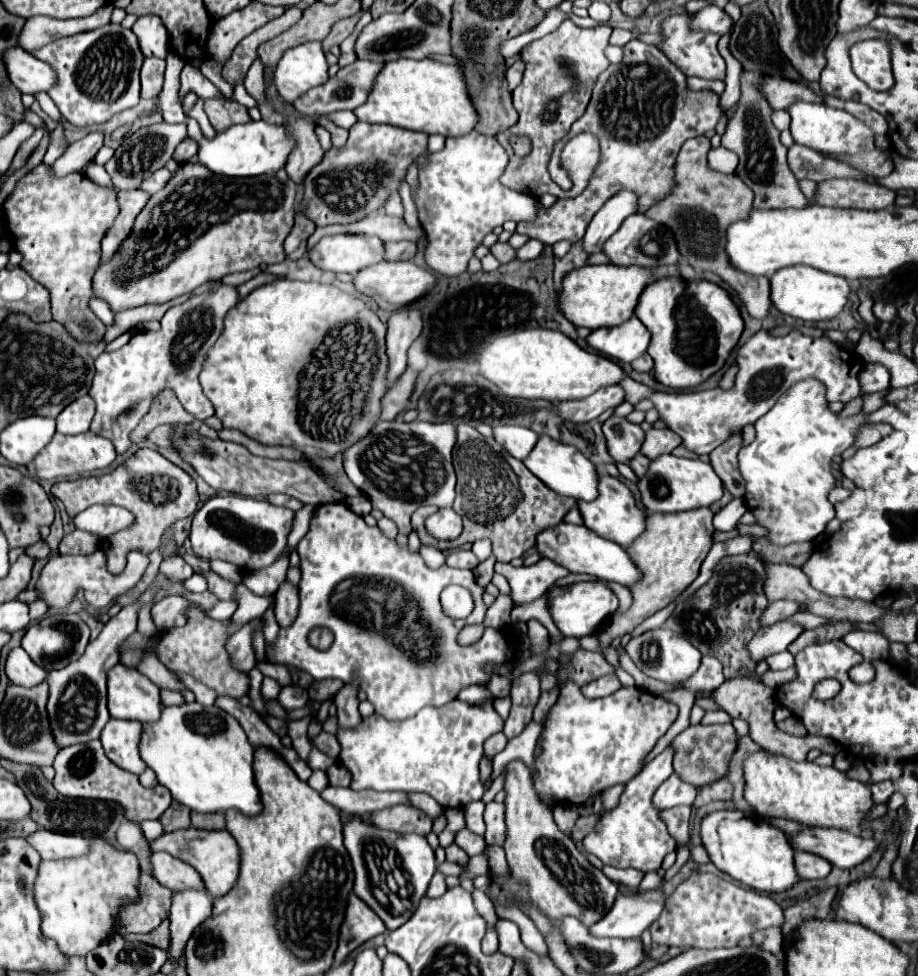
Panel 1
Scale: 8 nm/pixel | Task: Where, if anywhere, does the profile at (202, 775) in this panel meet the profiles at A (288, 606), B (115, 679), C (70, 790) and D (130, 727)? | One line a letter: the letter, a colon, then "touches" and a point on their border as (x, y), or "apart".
A: apart
B: touches (157, 720)
C: touches (167, 789)
D: touches (139, 748)

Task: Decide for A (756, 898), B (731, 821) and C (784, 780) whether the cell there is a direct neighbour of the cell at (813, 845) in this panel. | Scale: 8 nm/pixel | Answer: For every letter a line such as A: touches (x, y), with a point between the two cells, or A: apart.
A: apart
B: touches (791, 843)
C: touches (836, 828)

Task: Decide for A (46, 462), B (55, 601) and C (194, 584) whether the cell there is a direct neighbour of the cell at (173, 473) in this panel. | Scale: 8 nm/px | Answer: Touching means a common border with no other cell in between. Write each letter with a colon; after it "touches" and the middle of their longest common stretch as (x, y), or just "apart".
A: touches (105, 471)
B: touches (126, 560)
C: apart

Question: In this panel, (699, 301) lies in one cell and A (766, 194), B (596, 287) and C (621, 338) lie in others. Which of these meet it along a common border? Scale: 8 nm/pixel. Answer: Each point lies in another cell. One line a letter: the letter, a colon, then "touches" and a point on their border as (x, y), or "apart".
A: apart
B: touches (641, 294)
C: touches (647, 330)

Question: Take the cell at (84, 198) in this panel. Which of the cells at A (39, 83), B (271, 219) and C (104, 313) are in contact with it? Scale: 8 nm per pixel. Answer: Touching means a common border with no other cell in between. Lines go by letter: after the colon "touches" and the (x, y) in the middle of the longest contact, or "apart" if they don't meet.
A: apart
B: touches (92, 280)
C: touches (96, 313)

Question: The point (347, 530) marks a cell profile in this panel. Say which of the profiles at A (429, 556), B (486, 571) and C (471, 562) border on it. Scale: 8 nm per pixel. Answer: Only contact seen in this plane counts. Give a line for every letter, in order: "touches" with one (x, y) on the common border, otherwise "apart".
A: touches (427, 564)
B: touches (477, 581)
C: touches (458, 567)

